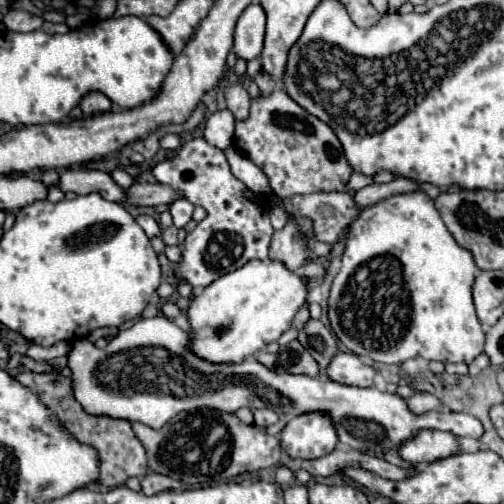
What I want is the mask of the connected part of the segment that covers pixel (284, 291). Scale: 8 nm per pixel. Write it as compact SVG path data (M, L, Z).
M249 261L241 269L219 277L191 299L187 309L191 325L189 347L209 363L241 363L289 329L305 297L305 279L285 269L283 263Z

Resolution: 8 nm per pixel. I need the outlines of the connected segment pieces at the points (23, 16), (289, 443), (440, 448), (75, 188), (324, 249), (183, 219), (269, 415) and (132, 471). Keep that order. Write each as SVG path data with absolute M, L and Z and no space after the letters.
M11 9L5 17L3 17L3 25L7 27L7 31L19 31L19 33L29 33L29 31L37 31L43 25L41 17L35 17L27 11L17 11Z
M305 413L293 417L279 433L281 449L289 457L317 459L335 449L337 433L323 413Z
M419 431L415 439L407 439L403 447L399 447L401 459L417 465L427 465L437 459L449 457L457 451L457 441L453 433L445 431Z
M65 169L59 177L57 187L61 191L73 191L77 195L99 193L107 201L125 203L125 191L113 183L113 179L97 169Z
M307 239L307 247L311 247L311 253L319 257L324 257L329 254L332 244L322 243L317 239Z
M184 198L177 199L169 206L174 226L183 229L192 219L195 206Z
M257 409L253 413L255 413L255 425L259 427L267 427L277 421L277 413L273 413L271 409Z
M23 371L15 377L19 383L23 383L27 389L35 391L39 401L51 409L51 413L61 421L61 425L79 441L85 445L91 445L97 449L99 455L99 479L95 481L101 487L117 487L123 485L129 477L143 479L149 471L147 467L147 455L143 443L137 439L137 435L131 429L129 421L123 419L109 419L109 417L95 417L87 415L83 407L75 401L71 391L71 379L51 373L35 373L35 371Z

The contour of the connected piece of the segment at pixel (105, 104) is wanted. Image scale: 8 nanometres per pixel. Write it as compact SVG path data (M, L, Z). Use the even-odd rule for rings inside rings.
M87 93L83 99L81 99L81 109L83 113L89 117L89 115L97 115L97 113L107 113L111 111L111 101L103 95L103 93Z

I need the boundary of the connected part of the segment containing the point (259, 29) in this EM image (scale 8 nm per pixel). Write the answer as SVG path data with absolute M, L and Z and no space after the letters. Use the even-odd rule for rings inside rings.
M249 5L237 25L235 25L235 45L233 53L237 59L253 61L261 55L263 49L263 35L265 35L265 11L261 5Z

